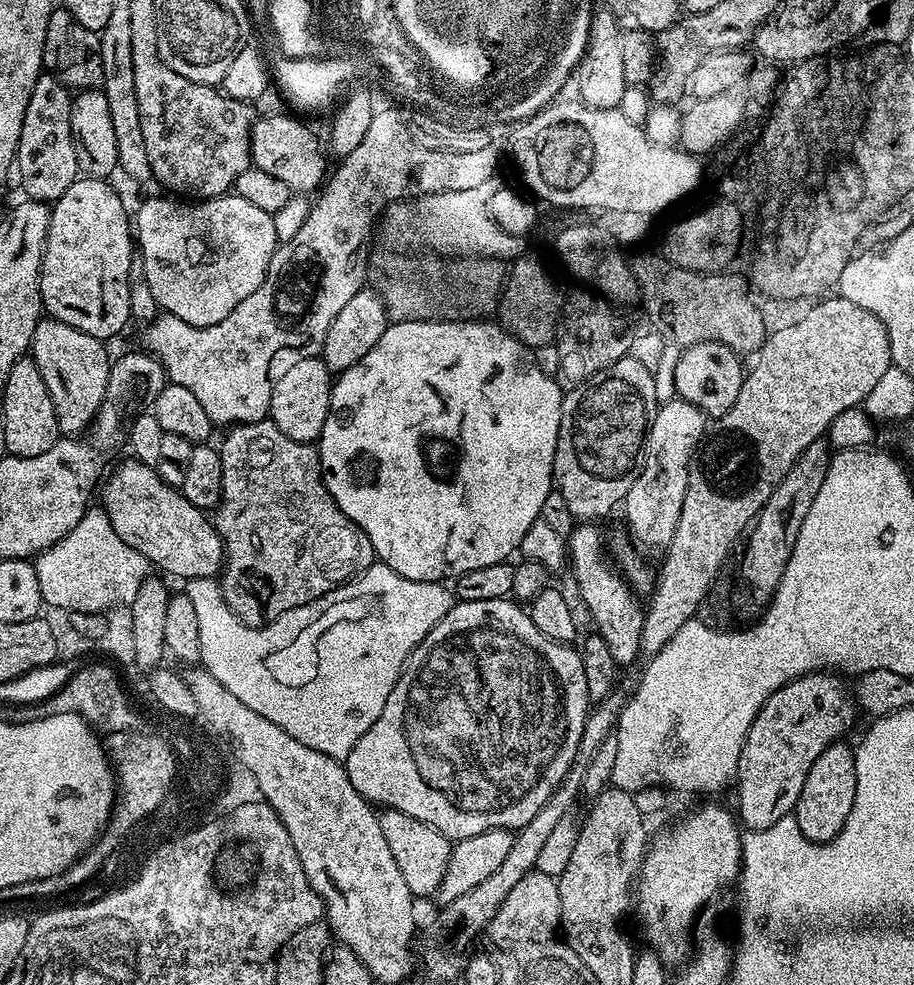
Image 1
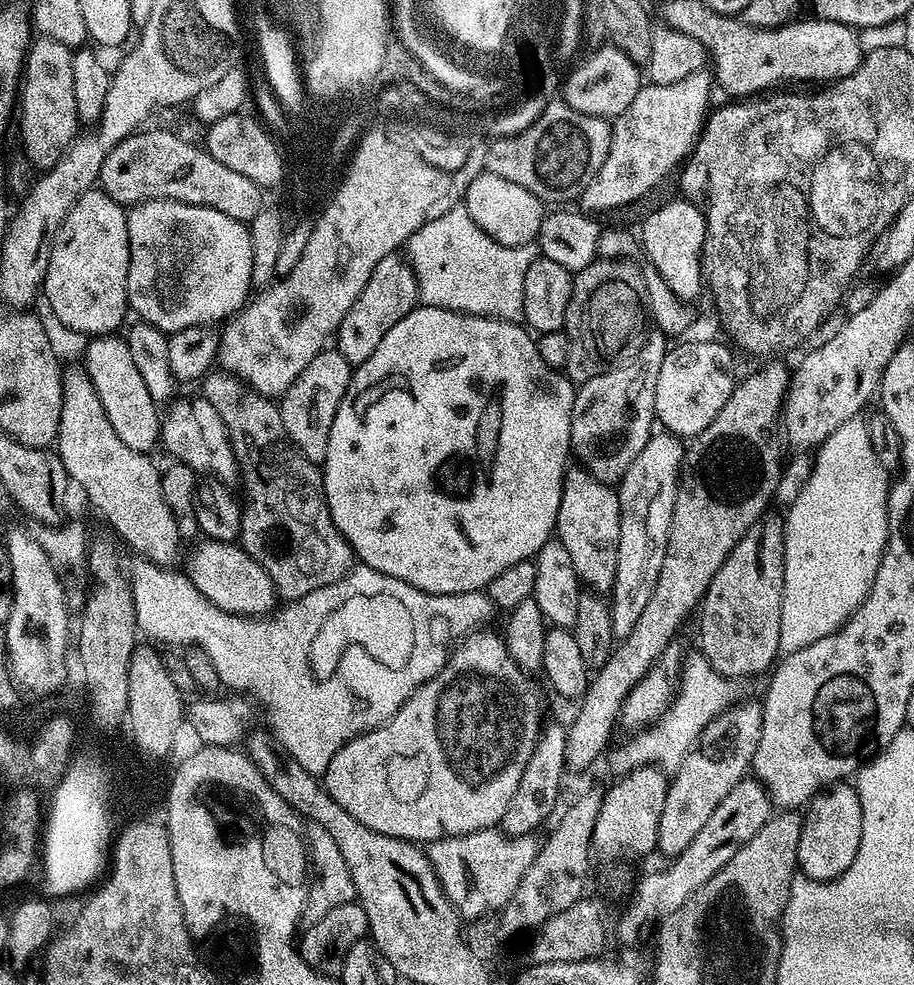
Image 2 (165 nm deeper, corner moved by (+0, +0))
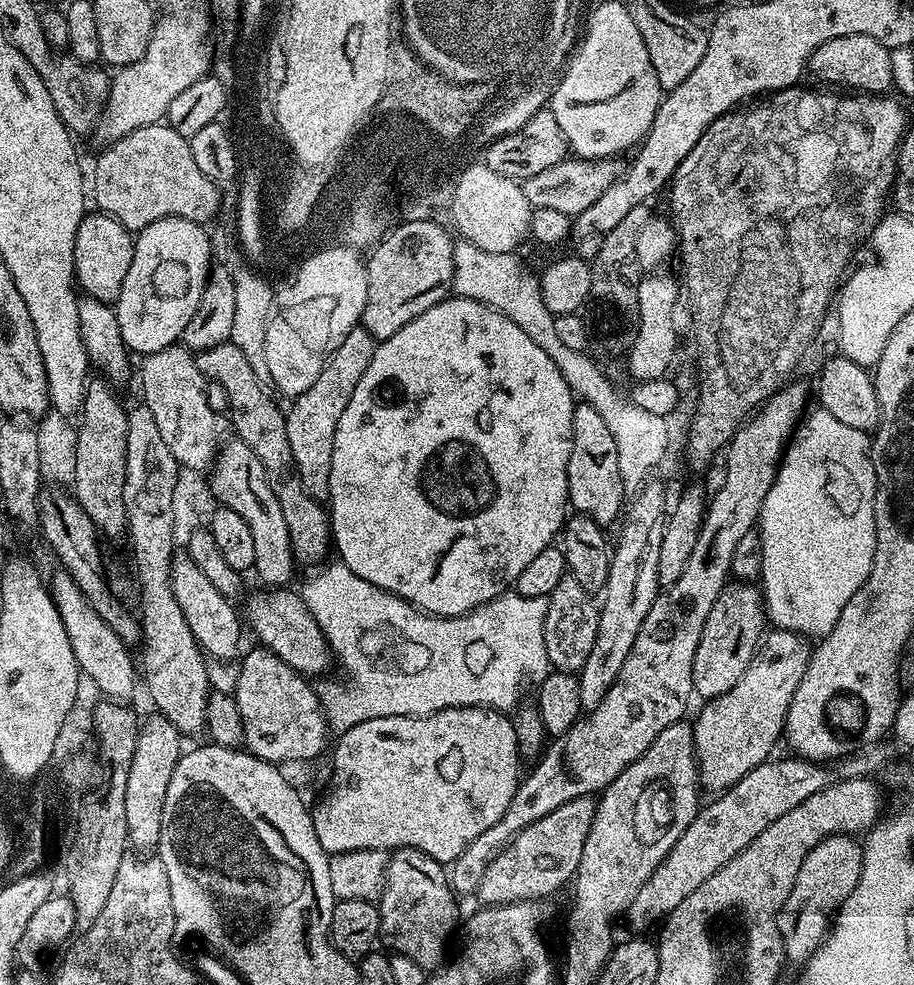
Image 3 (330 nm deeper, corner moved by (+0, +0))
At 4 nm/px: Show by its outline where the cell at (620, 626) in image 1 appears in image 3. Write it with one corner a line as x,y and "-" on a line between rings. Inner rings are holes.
580,402
572,409
572,453
568,459
568,502
579,515
588,516
602,526
621,519
626,508
626,485
618,470
618,446
594,406

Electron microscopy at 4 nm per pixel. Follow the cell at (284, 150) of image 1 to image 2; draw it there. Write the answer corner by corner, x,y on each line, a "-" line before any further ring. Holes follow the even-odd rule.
243,111
226,114
226,118
218,118
218,122
207,125
206,151
214,158
218,158
222,166
230,166
230,170
235,170
237,174
246,174
246,178
250,178
250,182
254,182
261,190
269,190
268,188
282,182
284,184
286,160
282,155
281,145
275,144
273,133
267,127
264,129
265,125
259,119
256,121
254,117
244,115

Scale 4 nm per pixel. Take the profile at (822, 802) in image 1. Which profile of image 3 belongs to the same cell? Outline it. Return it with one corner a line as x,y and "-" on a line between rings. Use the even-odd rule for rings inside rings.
828,836
806,854
806,862
802,862
798,878
794,878
794,890
790,890
790,898
786,898
776,917
789,965
803,965
820,948
836,913
858,886
863,861
864,846
856,836

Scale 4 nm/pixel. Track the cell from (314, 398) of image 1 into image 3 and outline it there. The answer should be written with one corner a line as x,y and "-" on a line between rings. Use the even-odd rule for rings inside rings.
363,326
352,328
325,362
314,384
291,401
292,409
287,409
286,438
290,438
290,451
294,454
298,478
302,486
306,486
306,494
318,501
327,501
330,490
330,466
334,462
334,434
338,430
338,418
342,418
342,410
346,410
346,402
350,402
354,386
358,386
358,378
366,374
366,366
370,366
370,358
374,358
377,343

